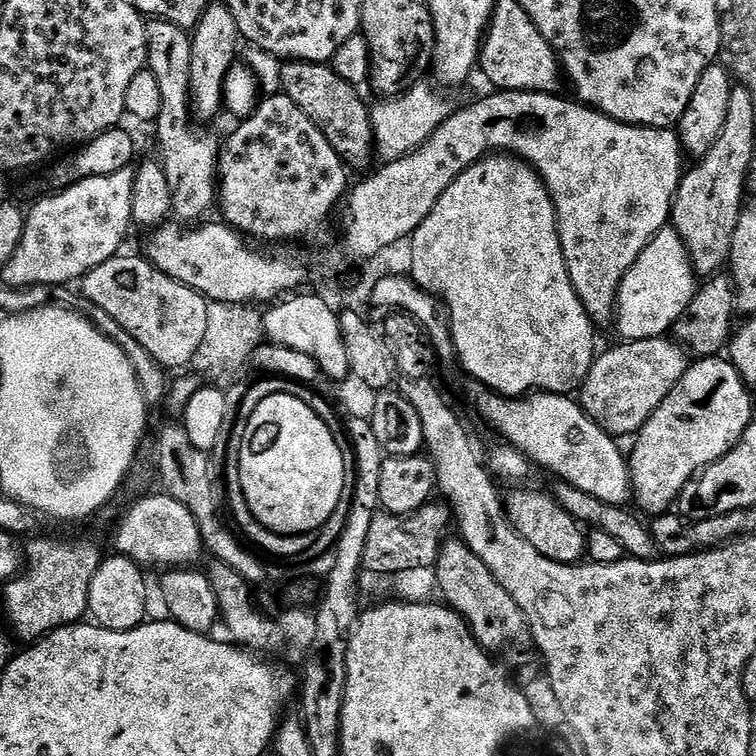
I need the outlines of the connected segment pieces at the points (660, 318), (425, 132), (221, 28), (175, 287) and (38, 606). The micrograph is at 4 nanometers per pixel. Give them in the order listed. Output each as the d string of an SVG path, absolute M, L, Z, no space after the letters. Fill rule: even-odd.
M665 226L646 246L634 266L624 275L614 313L614 325L625 341L649 340L664 336L688 311L688 304L698 291L698 277L692 271L682 238L671 226Z
M421 82L403 96L389 96L381 99L380 104L372 104L370 108L370 131L374 141L374 152L381 161L397 160L414 149L422 146L438 126L448 117L450 105L448 100L431 83Z
M212 2L191 33L192 49L190 50L190 112L197 121L212 120L224 108L224 83L226 74L237 63L236 43L242 37L234 22L234 14L223 2Z
M117 254L114 258L102 262L102 266L94 266L94 270L85 274L82 294L87 300L94 302L94 306L106 310L106 314L110 314L110 318L114 318L114 322L118 322L118 326L122 326L122 330L126 330L126 334L130 334L130 338L134 338L138 346L142 346L146 354L150 354L164 369L173 370L172 368L180 368L183 364L191 365L203 338L206 337L206 312L209 301L190 286L170 279L143 255L124 255Z
M31 540L26 544L27 567L2 588L4 612L17 638L28 640L24 642L42 640L54 630L81 623L89 615L90 584L102 561L100 548L92 540Z

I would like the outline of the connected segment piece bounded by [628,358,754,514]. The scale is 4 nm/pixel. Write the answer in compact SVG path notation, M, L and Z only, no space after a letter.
M700 358L689 366L684 376L673 386L670 394L654 410L654 414L644 423L635 437L636 445L628 460L628 470L632 478L634 504L647 514L664 514L669 511L668 503L675 501L680 491L687 486L693 476L704 471L709 464L722 457L740 443L744 431L753 423L752 396L746 387L740 371L732 365L731 359Z

